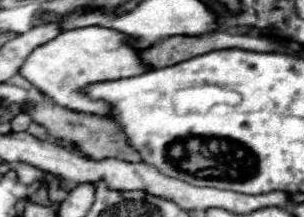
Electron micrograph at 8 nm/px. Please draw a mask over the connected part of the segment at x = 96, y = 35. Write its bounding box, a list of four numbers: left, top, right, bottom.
[20,27,152,117]

